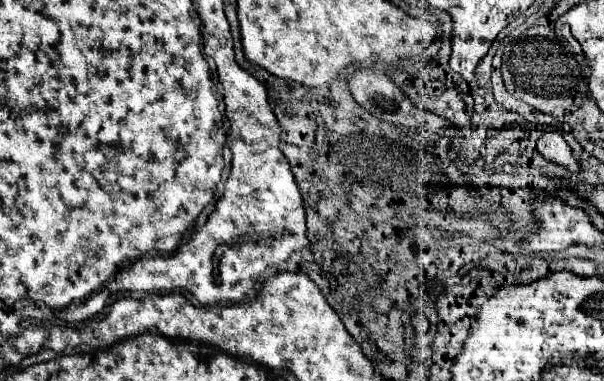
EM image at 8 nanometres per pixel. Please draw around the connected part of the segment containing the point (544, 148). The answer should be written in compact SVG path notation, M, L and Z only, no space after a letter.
M545 133L539 141L537 141L537 151L549 159L555 161L559 165L569 167L573 173L579 169L579 163L575 161L575 157L571 155L569 145L565 143L565 139L559 133Z

